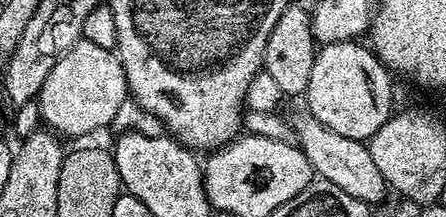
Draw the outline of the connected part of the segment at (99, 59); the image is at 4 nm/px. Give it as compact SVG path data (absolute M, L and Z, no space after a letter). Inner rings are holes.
M81 39L59 60L57 67L49 71L49 79L45 79L41 87L37 104L43 116L42 124L60 138L68 139L67 137L87 137L98 129L105 127L107 129L117 115L117 109L128 97L125 71L121 67L118 56L112 50L97 47L97 43L89 43Z

